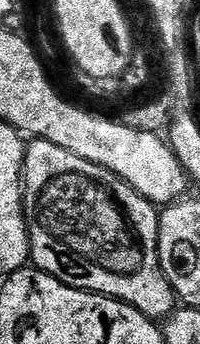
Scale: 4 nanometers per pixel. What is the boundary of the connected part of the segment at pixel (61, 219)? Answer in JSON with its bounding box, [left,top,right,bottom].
[21,138,177,321]

